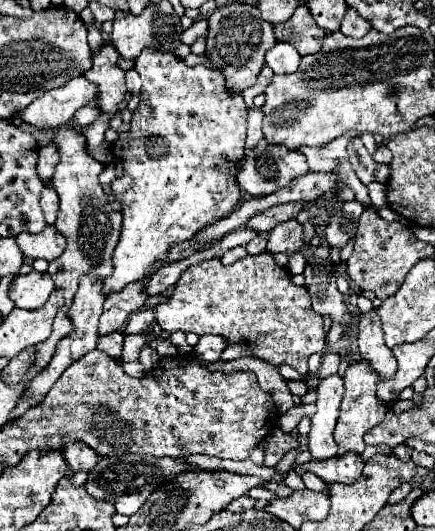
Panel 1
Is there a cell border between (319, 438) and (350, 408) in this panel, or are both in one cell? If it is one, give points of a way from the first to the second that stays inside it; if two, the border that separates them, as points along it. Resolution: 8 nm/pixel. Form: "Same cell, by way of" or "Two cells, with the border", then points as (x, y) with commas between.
Two cells, with the border (337, 455), (337, 444), (334, 440), (333, 433), (339, 418), (339, 407), (342, 403), (342, 398), (344, 397), (345, 392), (343, 377)

